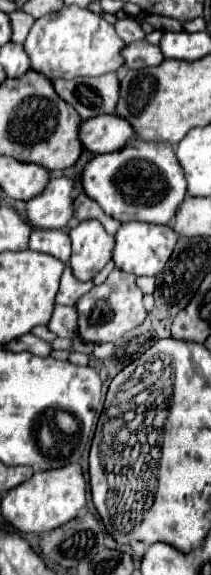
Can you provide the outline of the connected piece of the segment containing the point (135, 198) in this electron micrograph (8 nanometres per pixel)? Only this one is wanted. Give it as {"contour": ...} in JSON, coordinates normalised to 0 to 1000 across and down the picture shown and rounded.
{"contour":[[[635,238],[569,263],[445,270],[389,301],[389,325],[417,343],[464,350],[464,357],[502,363],[502,370],[578,388],[806,388],[853,350],[882,339],[872,301],[844,287],[815,252],[654,245],[654,238]]]}

